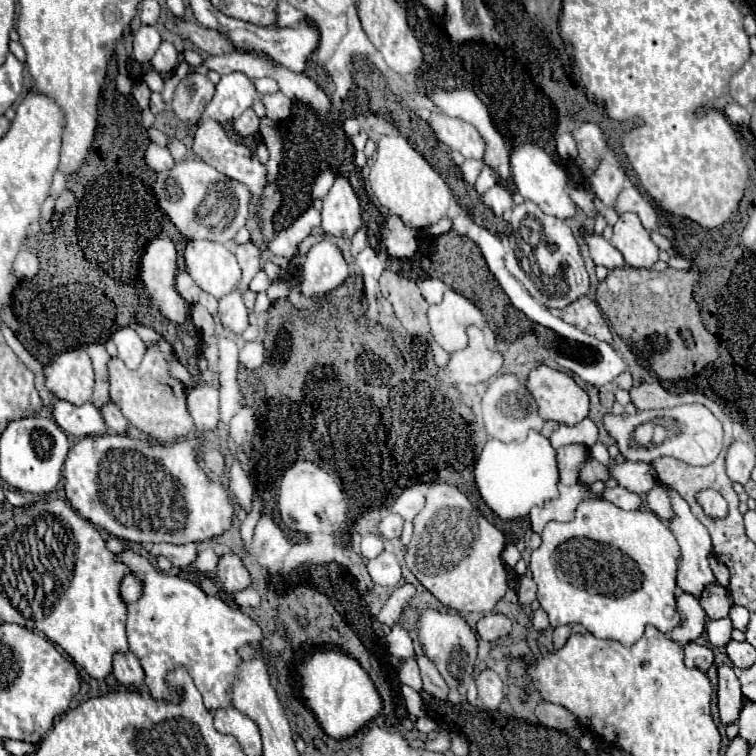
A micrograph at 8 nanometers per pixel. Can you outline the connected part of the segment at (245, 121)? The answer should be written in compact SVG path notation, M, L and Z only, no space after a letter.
M246 109L246 111L242 113L242 117L238 117L238 119L232 123L234 131L236 131L240 137L250 137L250 135L254 135L254 133L258 131L258 125L260 125L260 117L258 117L252 109Z

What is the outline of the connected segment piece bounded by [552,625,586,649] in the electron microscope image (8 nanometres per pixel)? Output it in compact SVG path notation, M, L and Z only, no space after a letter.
M562 625L562 627L556 627L554 633L552 633L554 649L560 649L572 633L580 633L580 631L586 631L586 629L582 625Z

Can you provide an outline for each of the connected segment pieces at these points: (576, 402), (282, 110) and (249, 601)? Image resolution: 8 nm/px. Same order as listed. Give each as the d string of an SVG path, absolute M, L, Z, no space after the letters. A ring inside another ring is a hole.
M546 365L536 367L528 377L528 391L540 407L546 421L576 425L588 415L588 395L566 373Z
M282 93L264 95L262 103L266 107L266 117L268 119L280 121L280 119L288 119L290 117L290 99L286 99L286 95L282 95Z
M248 587L248 589L240 591L240 593L236 593L236 595L234 595L234 601L238 603L238 607L240 607L240 609L258 607L258 605L260 605L260 595L258 595L252 587Z

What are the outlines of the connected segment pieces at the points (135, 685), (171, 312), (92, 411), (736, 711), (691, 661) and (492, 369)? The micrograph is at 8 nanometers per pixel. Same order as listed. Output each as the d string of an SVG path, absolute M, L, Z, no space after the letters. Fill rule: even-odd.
M118 653L114 657L114 677L122 687L128 689L142 689L144 685L144 671L134 653Z
M154 239L142 257L142 283L146 285L148 293L152 295L152 303L156 309L160 309L162 315L166 315L172 323L184 323L188 315L188 305L176 291L176 247L170 239Z
M54 399L52 415L62 431L76 435L76 437L92 437L92 435L108 433L100 411L92 403L74 407L70 403L62 403L60 399Z
M718 667L718 711L722 725L732 725L738 721L742 711L742 691L740 681L732 667Z
M686 643L684 645L684 663L686 667L696 667L700 671L708 671L712 665L712 649L700 643Z
M478 327L468 329L470 343L464 351L458 351L450 357L446 373L452 383L476 385L488 381L502 367L502 357L494 353L486 343L486 333Z

